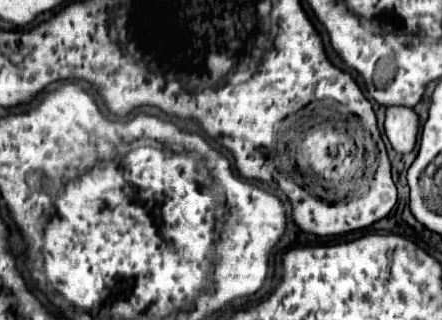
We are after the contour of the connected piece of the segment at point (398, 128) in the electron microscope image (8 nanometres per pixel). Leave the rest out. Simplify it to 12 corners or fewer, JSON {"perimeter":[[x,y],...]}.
{"perimeter":[[387,107],[385,135],[397,153],[413,151],[419,119]]}

